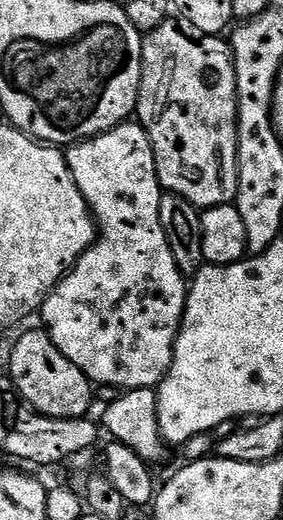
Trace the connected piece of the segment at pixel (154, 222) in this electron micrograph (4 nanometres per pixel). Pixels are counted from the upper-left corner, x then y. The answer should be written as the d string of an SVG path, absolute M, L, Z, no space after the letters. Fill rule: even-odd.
M126 120L107 132L73 143L64 151L64 155L71 176L97 223L97 240L83 252L81 258L68 267L65 277L45 297L39 311L39 318L45 321L44 333L49 335L55 348L59 348L59 352L63 352L63 356L75 364L75 368L88 374L90 382L98 387L114 386L117 392L130 389L131 383L125 378L132 376L137 366L137 358L133 353L137 346L145 342L143 382L146 387L156 388L173 362L173 344L185 311L187 278L175 264L175 256L171 256L167 236L160 224L159 210L163 191L161 181L157 179L151 142L140 122ZM68 322L89 322L89 335L85 338L89 345L89 362L84 362L77 355L77 330L73 326L65 326ZM129 322L145 322L145 338Z

